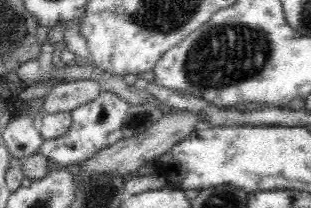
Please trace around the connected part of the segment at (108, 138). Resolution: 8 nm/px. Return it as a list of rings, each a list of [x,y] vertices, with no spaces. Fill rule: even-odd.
[[[103,89],[96,99],[71,110],[72,123],[69,130],[61,137],[44,140],[38,148],[38,152],[42,153],[46,159],[54,160],[61,167],[83,163],[87,158],[95,156],[99,150],[103,150],[123,138],[121,125],[129,107],[128,102],[118,94]]]

